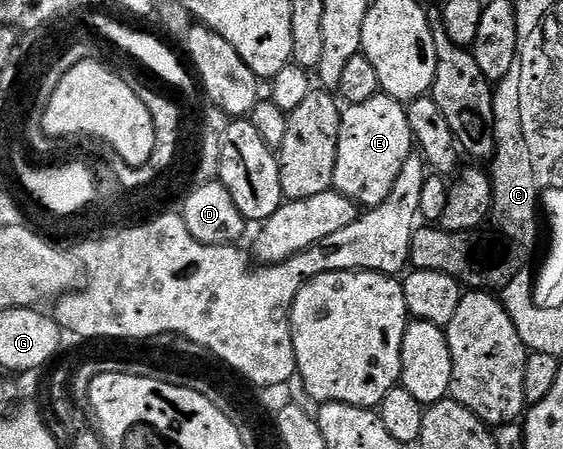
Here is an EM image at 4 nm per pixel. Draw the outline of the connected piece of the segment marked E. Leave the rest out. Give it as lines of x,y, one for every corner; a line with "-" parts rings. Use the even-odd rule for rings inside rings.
374,94
345,107
340,109
337,121
337,154
333,158
332,187
341,197
358,206
384,204
403,162
415,148
406,105
387,95

